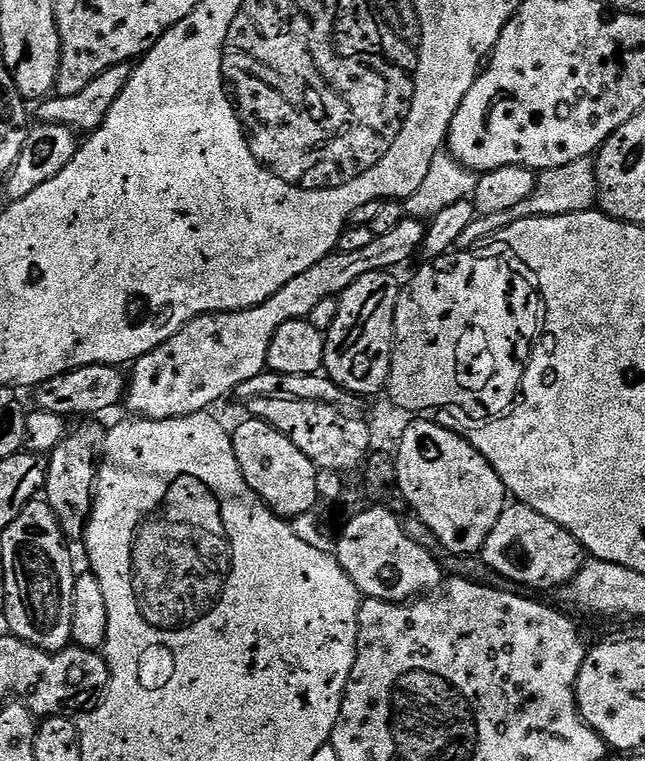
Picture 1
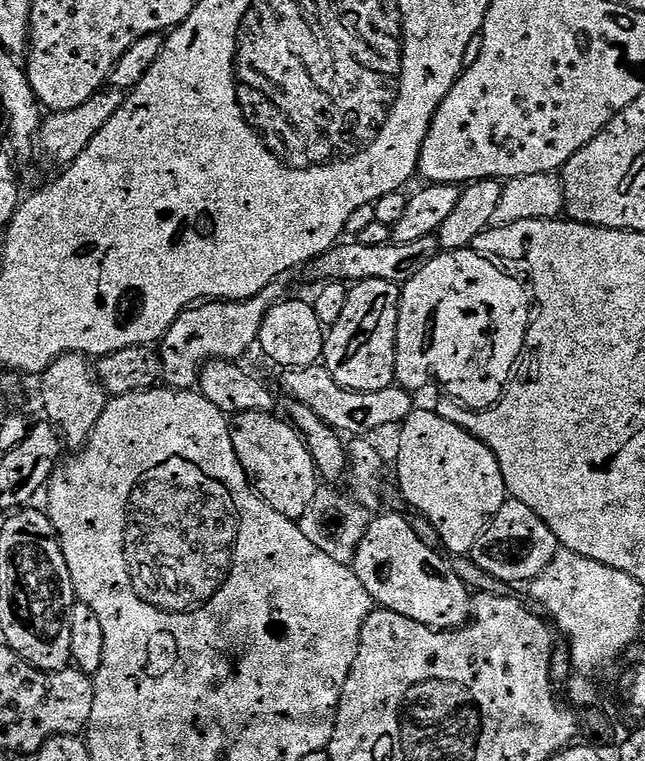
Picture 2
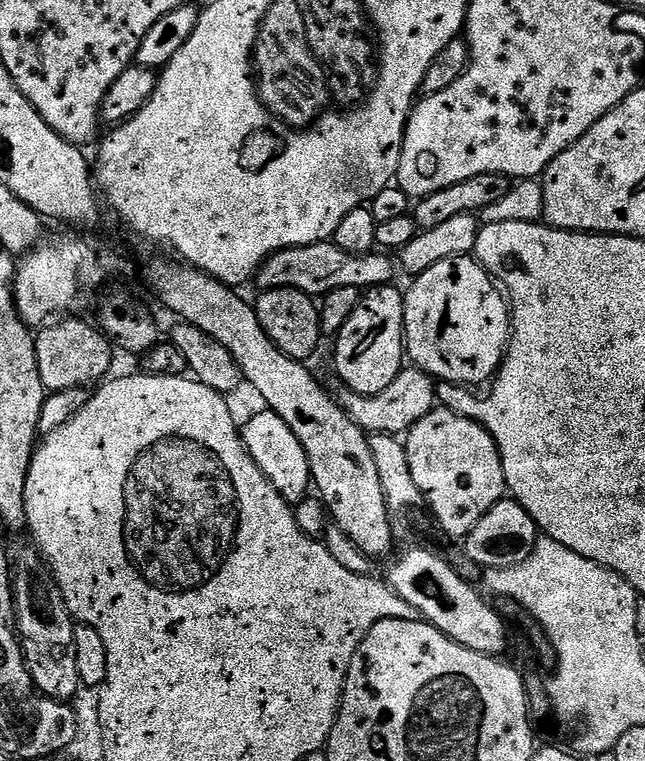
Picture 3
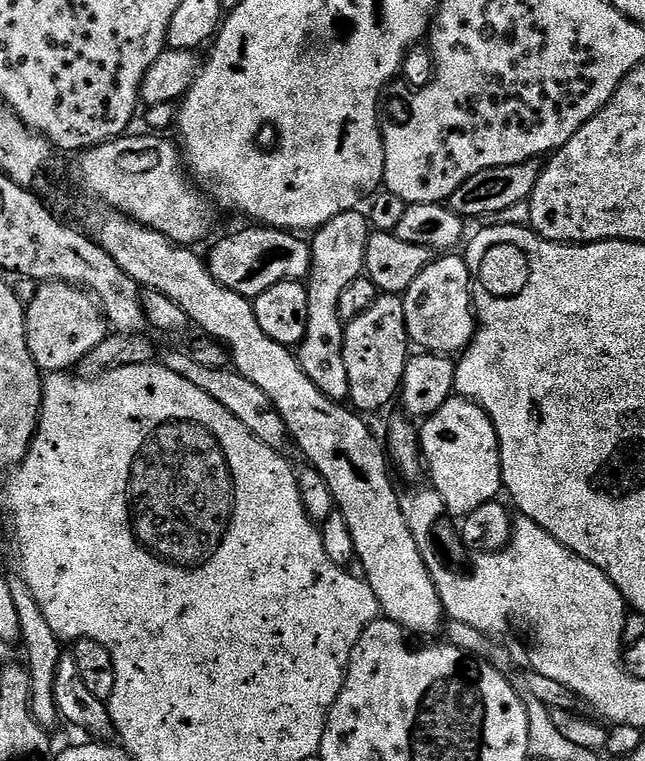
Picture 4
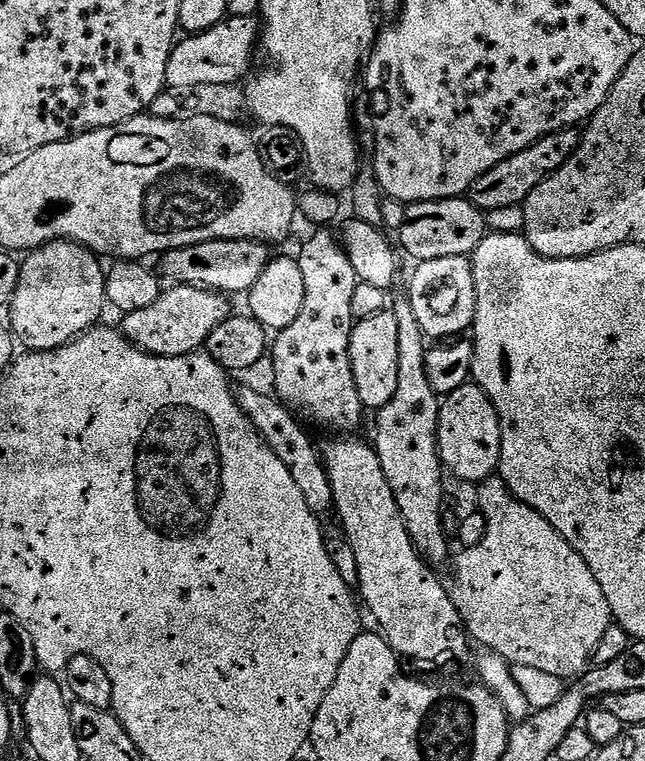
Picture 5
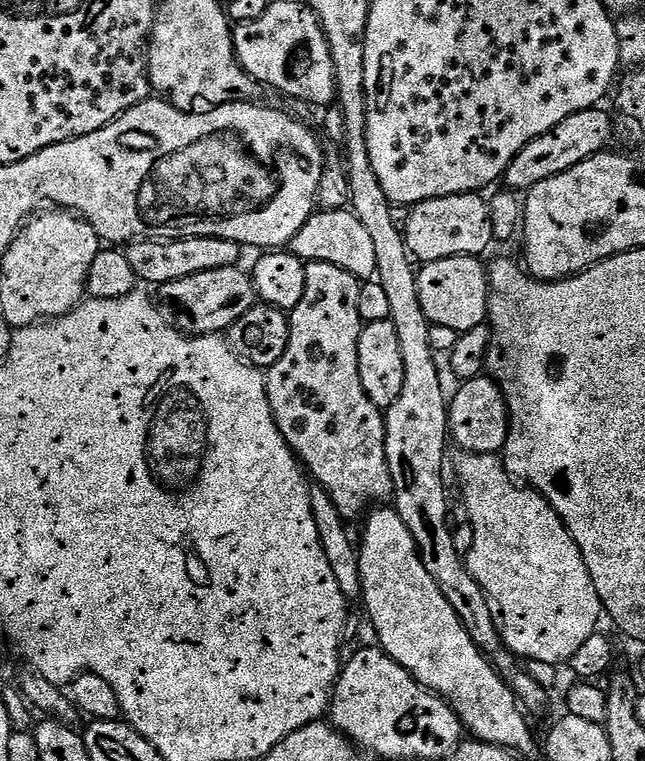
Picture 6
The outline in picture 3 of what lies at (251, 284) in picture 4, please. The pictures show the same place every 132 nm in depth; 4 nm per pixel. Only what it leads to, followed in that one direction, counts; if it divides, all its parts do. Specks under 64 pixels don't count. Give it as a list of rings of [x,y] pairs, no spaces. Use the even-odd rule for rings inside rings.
[[[334,242],[287,248],[281,252],[273,252],[264,261],[263,266],[256,271],[254,284],[257,284],[257,289],[260,290],[293,288],[313,298],[323,298],[329,292],[342,290],[342,286],[354,286],[361,290],[379,288],[382,284],[392,284],[395,281],[397,265],[394,260],[392,265],[388,256],[391,255],[380,250],[363,254],[347,252]]]

